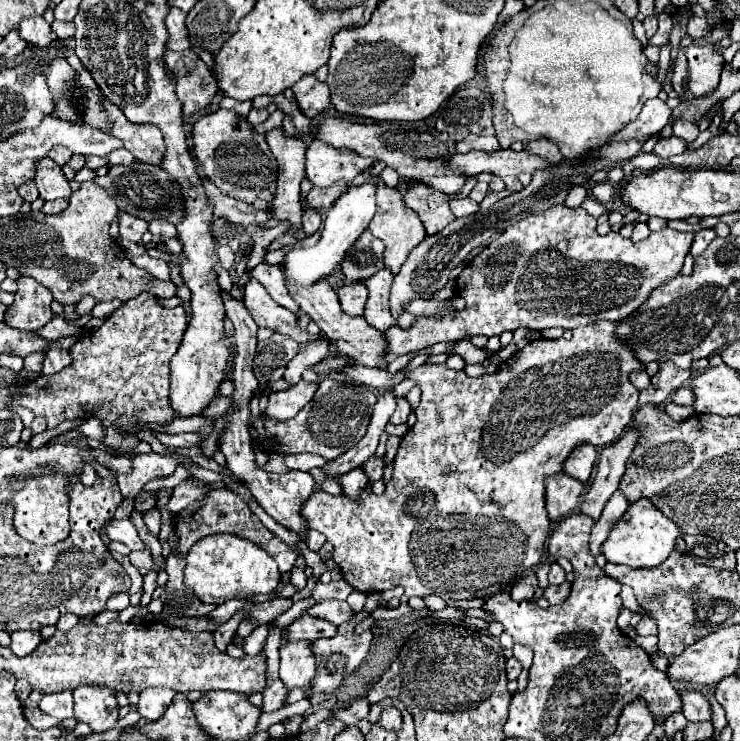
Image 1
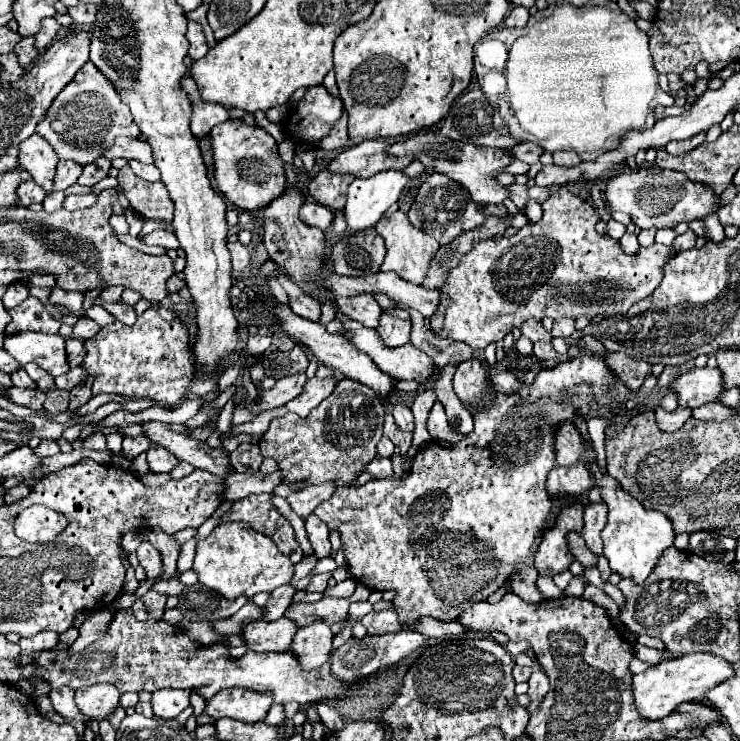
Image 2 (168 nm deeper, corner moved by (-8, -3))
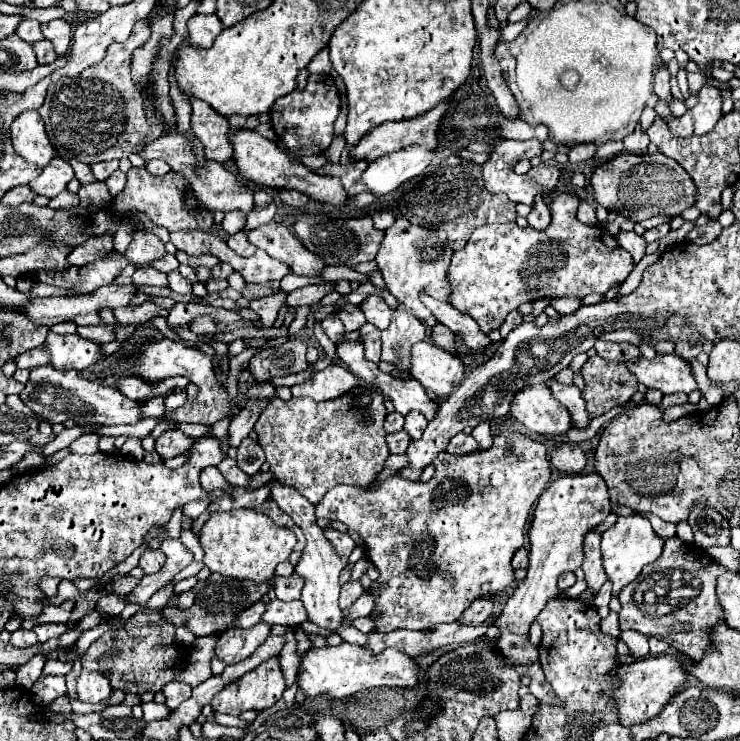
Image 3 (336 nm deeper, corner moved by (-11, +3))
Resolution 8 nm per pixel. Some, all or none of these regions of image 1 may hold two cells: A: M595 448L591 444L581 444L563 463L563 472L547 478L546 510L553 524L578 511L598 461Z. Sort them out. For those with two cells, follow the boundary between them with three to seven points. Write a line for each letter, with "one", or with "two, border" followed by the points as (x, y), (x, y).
A: two, border (562, 472), (574, 478), (586, 485)

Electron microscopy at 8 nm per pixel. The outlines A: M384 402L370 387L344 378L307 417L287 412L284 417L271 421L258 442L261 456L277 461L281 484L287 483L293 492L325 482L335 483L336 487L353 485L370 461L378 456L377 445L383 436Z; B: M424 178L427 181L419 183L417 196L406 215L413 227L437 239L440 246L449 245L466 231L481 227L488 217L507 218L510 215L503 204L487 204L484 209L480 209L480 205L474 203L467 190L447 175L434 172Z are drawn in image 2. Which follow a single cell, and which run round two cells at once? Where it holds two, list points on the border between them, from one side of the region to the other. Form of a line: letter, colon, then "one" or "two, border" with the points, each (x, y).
A: one
B: one

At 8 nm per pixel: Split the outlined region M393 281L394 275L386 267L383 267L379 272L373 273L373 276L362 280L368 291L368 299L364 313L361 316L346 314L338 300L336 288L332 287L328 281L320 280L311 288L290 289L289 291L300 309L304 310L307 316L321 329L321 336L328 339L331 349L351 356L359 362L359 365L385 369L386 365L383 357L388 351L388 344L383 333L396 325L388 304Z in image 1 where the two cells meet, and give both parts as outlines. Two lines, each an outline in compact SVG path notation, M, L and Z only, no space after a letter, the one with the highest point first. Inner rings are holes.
M386 267L362 280L368 291L362 316L370 326L377 328L378 332L385 333L390 327L396 325L388 304L393 281L394 275Z
M320 280L311 288L290 289L289 291L300 309L304 310L307 316L321 329L321 336L328 339L331 349L351 356L359 362L359 365L386 368L383 357L388 351L388 344L383 333L370 326L364 316L346 314L338 300L336 288L332 287L328 281Z

